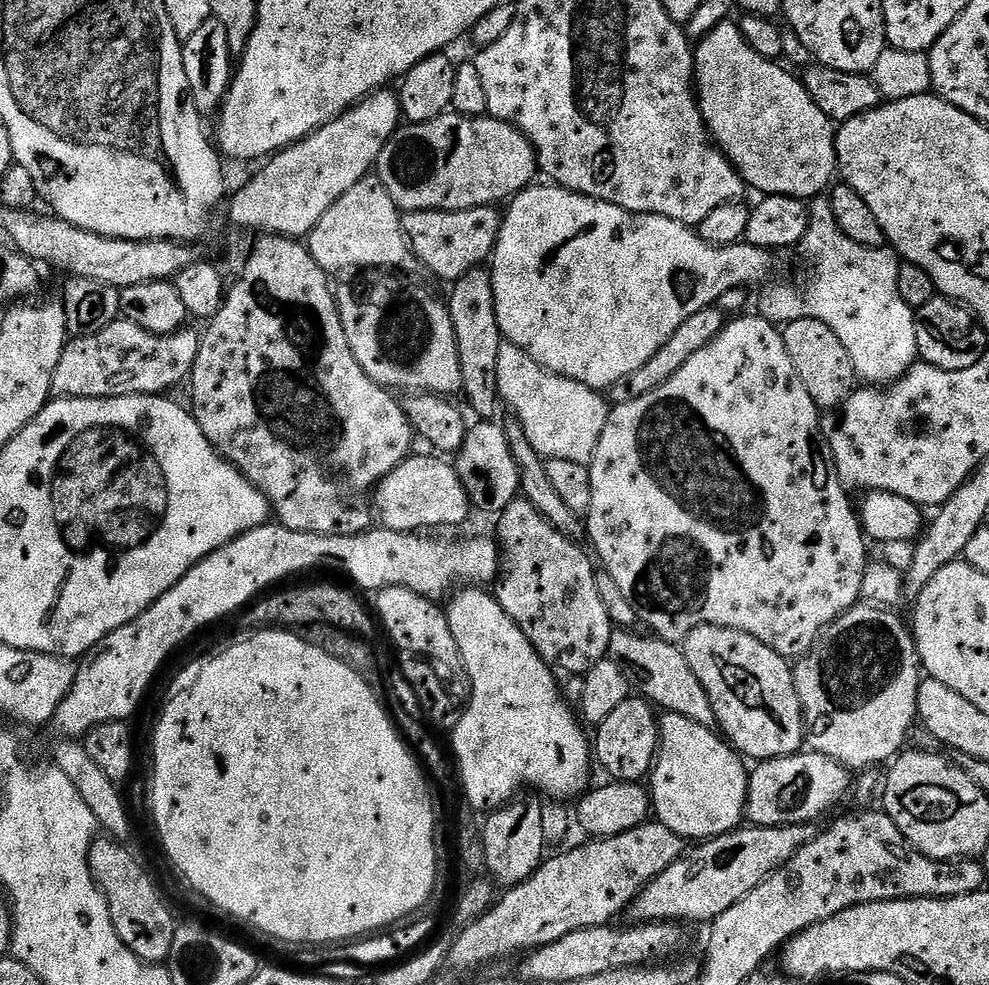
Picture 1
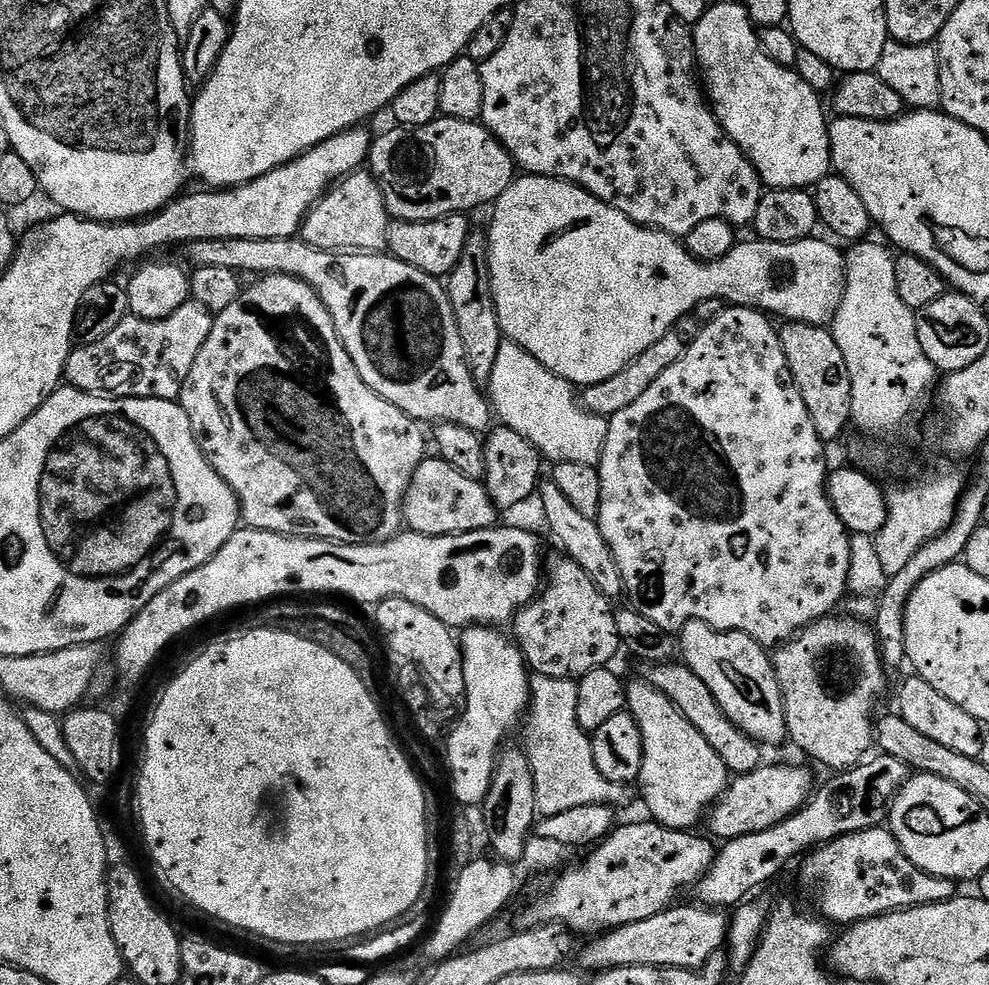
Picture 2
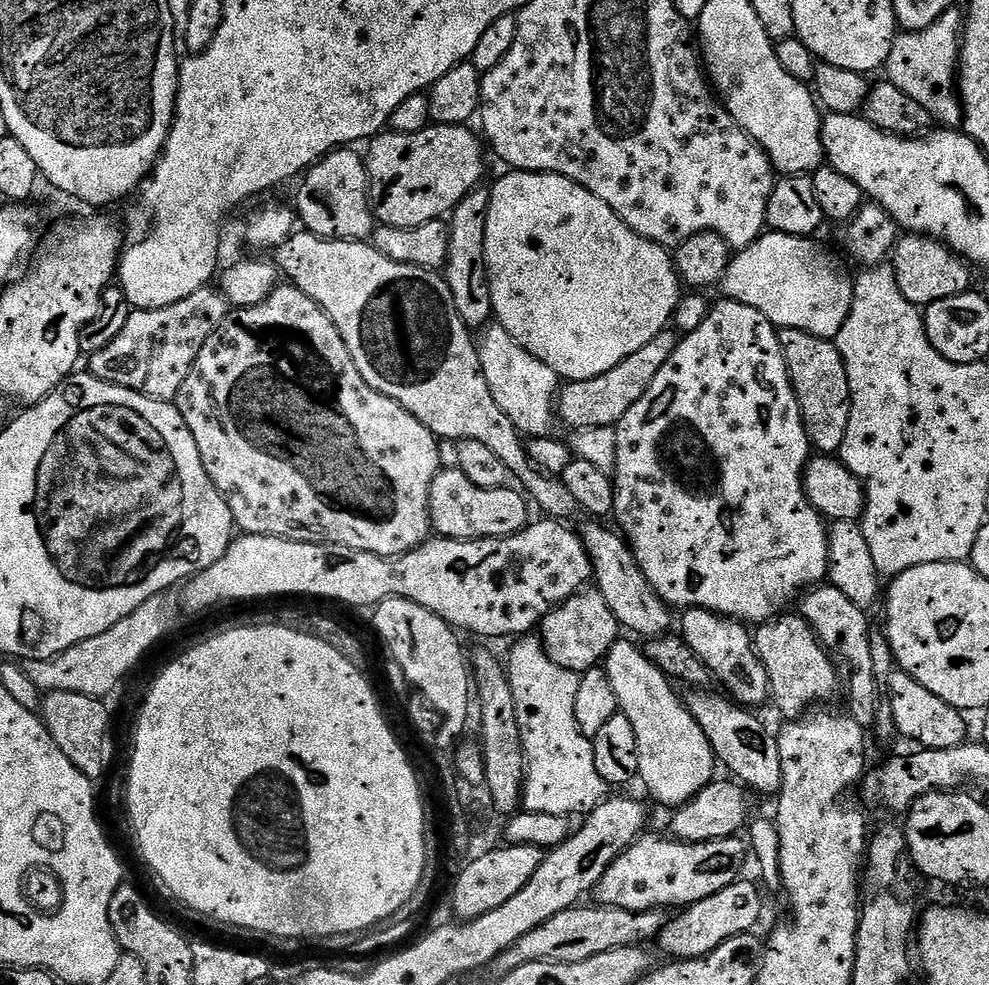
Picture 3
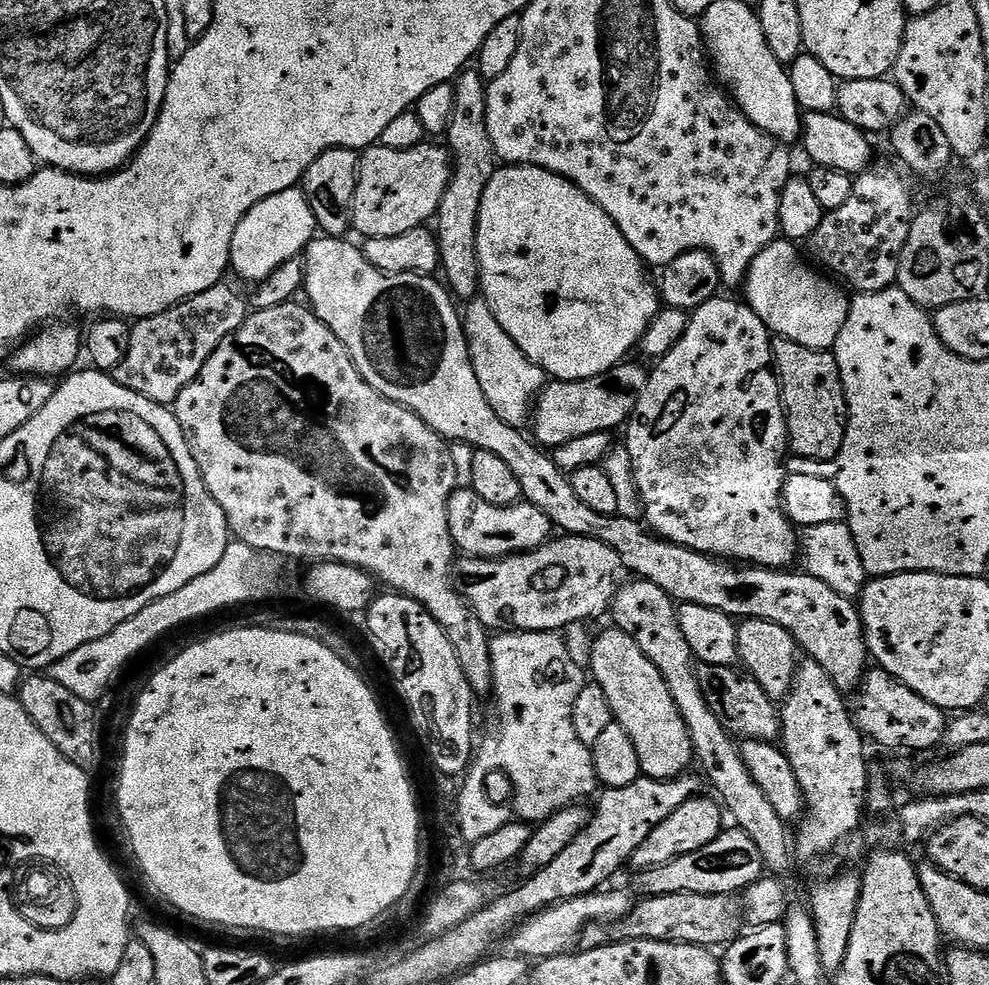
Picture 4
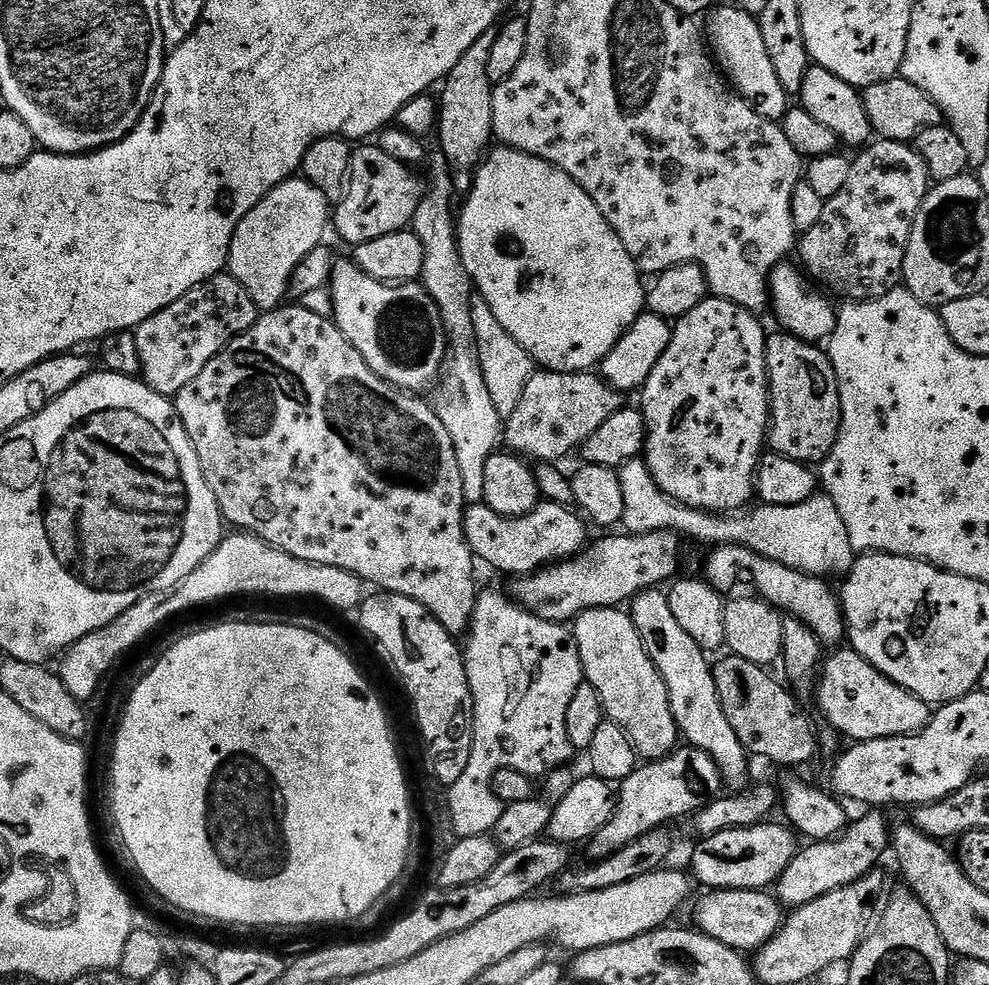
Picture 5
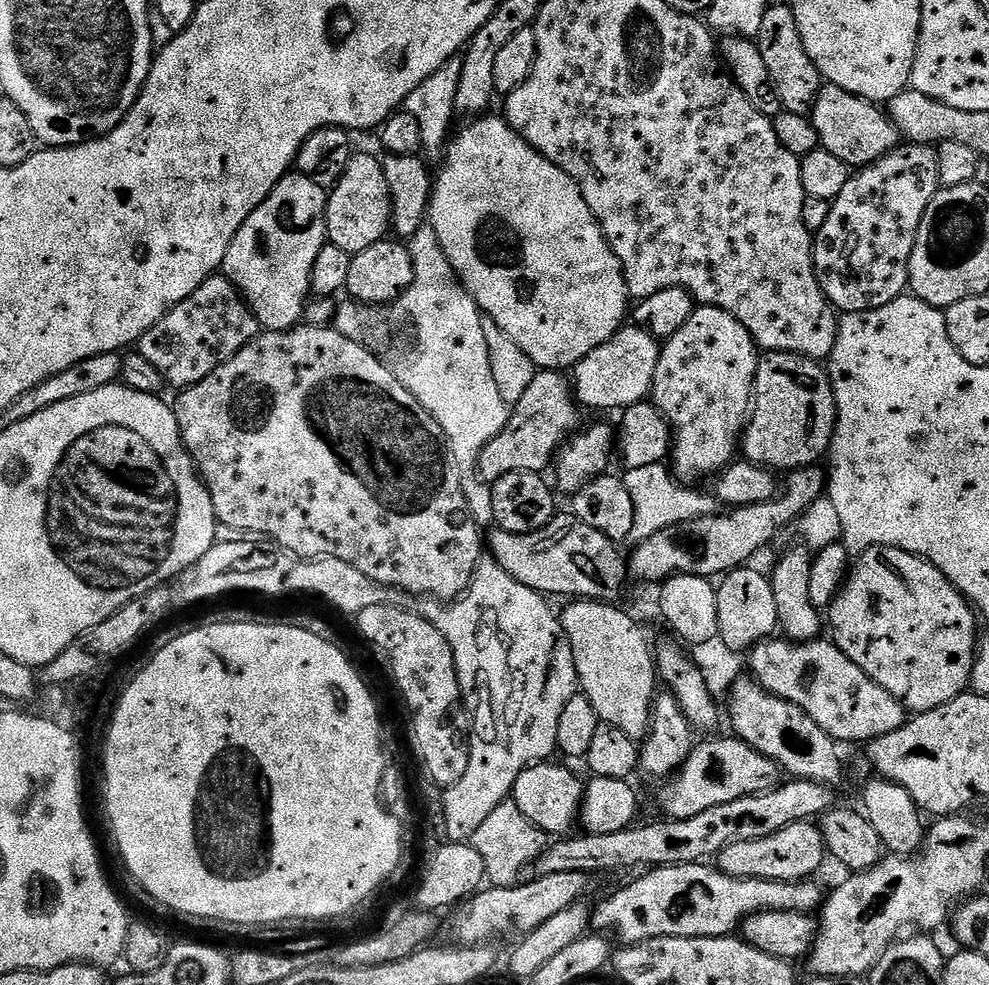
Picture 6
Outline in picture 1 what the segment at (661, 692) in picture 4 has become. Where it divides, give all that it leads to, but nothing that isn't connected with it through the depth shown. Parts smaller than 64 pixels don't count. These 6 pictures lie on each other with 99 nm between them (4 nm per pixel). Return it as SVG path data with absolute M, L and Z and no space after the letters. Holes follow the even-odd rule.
M664 712L659 721L660 746L650 773L650 795L655 819L674 830L674 834L678 834L685 842L713 840L716 836L736 831L746 816L750 779L749 769L744 769L745 761L740 753L723 735L706 726L698 726L698 722L690 722L690 718L682 718L682 714Z

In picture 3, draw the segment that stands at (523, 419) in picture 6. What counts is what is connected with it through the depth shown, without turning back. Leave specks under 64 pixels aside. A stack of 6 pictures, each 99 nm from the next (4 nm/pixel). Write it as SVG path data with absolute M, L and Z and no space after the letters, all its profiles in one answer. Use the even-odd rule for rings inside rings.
M662 331L650 342L646 342L638 354L630 354L630 358L614 366L614 370L606 370L606 374L598 374L598 378L565 383L558 392L559 419L561 416L572 430L610 428L619 424L626 410L630 410L630 406L634 406L634 402L638 402L638 398L650 390L650 382L654 382L654 378L658 378L658 370L670 362L670 354L674 354L677 343L675 331Z

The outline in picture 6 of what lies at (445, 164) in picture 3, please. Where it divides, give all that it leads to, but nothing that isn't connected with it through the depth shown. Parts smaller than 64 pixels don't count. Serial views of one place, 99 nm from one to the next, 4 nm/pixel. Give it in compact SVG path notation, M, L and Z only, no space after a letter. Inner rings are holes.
M357 151L346 166L342 178L327 193L325 230L327 243L349 254L373 248L389 235L392 227L392 203L384 177L384 165L368 152Z

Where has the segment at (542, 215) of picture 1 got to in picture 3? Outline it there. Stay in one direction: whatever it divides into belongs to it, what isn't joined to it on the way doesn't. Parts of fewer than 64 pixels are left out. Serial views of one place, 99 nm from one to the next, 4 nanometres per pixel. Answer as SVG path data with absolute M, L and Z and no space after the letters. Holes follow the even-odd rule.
M508 170L505 173L505 176L496 185L491 185L490 210L486 214L486 254L484 257L488 267L488 285L490 286L492 314L495 323L499 327L505 328L514 338L514 342L518 342L526 351L534 354L534 358L538 358L538 362L546 362L546 366L550 366L550 370L554 370L561 381L589 380L590 378L598 378L598 374L606 374L606 370L614 370L614 366L618 366L626 358L630 358L630 354L638 354L638 350L642 350L642 346L646 346L646 342L650 342L658 333L665 331L669 327L670 321L675 317L676 307L680 305L682 299L682 281L679 272L676 271L676 261L673 253L661 244L650 242L646 238L642 238L634 230L630 230L630 226L626 226L626 222L622 222L622 218L618 218L618 214L614 214L614 210L610 210L610 206L606 206L606 202L602 202L602 198L590 194L590 190L586 190L581 184L574 182L570 178L559 176L558 174L550 174L549 172L518 172ZM765 231L753 244L733 255L730 266L718 285L719 291L724 291L723 295L727 299L737 300L746 306L754 306L754 310L766 314L766 318L771 324L776 325L777 329L797 328L823 340L835 341L850 314L854 280L851 275L839 276L831 254L812 243L816 242L803 236Z

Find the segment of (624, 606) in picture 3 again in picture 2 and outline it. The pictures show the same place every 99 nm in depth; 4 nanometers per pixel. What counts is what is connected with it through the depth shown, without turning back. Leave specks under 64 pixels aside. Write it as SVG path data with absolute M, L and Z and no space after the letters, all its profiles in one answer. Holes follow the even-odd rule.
M550 478L541 479L538 485L538 500L540 496L540 508L544 511L544 520L552 531L554 539L560 543L559 551L569 556L586 574L590 574L590 582L602 590L602 594L609 598L616 598L616 595L625 591L624 579L618 570L618 562L614 560L614 554L602 536L599 523L593 517L581 514L569 500L562 495L562 490Z

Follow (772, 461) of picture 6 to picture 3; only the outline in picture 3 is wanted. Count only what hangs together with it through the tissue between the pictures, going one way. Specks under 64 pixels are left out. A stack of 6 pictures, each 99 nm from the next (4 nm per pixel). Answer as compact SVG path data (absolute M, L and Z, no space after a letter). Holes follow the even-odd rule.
M781 328L779 333L788 376L796 391L798 406L806 426L808 443L820 454L839 453L846 438L846 426L850 426L852 405L850 378L846 378L846 362L842 362L842 354L833 341L823 340L797 328Z

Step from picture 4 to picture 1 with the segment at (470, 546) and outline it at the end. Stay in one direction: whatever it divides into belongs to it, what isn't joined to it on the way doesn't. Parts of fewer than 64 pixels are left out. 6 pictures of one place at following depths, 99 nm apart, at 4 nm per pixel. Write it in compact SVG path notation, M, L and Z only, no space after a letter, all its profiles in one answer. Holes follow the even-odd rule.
M409 455L408 459L395 468L386 478L382 478L374 489L374 512L379 523L383 527L395 532L419 533L421 530L432 530L428 528L452 528L455 524L460 524L470 513L468 495L458 478L455 467L448 464L447 459L439 455L417 456Z

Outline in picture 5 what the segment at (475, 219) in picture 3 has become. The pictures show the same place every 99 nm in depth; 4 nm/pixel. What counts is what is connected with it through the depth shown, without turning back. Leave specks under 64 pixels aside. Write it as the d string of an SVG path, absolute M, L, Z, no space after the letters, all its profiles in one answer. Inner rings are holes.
M494 35L483 36L466 52L447 80L443 81L438 95L438 150L446 158L453 173L475 173L484 163L486 153L493 143L494 85L490 82L490 46L494 46Z

